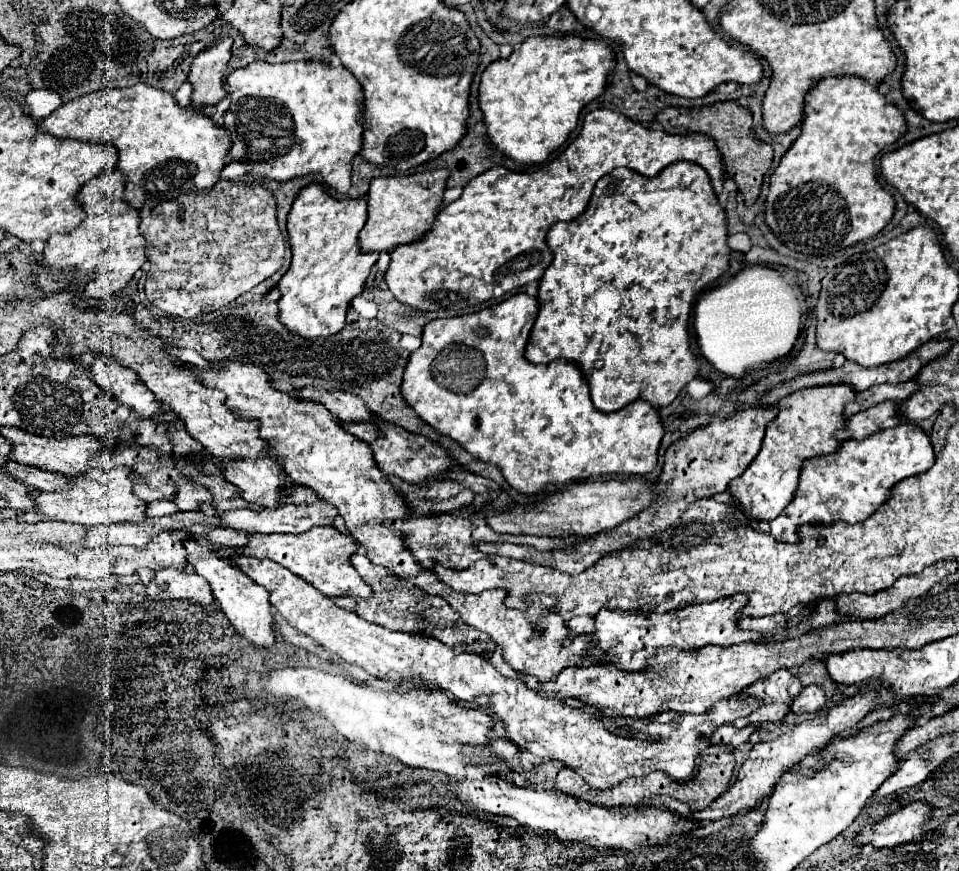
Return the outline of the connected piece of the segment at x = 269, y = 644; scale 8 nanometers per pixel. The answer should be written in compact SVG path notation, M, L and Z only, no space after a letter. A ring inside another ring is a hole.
M188 539L184 543L184 547L188 551L188 559L194 565L196 573L202 575L208 581L208 585L214 593L214 599L218 599L220 609L230 619L232 627L242 637L246 637L250 643L254 643L258 647L264 647L264 649L272 649L274 643L276 643L276 637L274 637L274 617L270 613L272 605L270 605L270 599L268 599L268 591L264 587L256 585L252 579L248 579L246 573L238 571L228 561L220 559L212 549L208 549L208 547L192 541L192 539Z

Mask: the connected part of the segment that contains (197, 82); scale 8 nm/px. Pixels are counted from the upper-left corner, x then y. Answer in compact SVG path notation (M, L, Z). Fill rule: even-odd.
M226 37L194 57L188 73L188 83L192 85L190 101L194 107L218 105L226 97L224 73L230 61L230 47L232 39Z

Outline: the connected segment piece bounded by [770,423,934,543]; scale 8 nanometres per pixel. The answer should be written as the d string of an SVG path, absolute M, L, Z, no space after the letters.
M900 423L894 429L878 431L862 441L842 441L838 453L802 463L800 483L794 493L794 499L776 519L770 521L770 535L778 541L796 543L796 527L804 523L860 523L890 497L890 487L894 483L910 475L924 473L932 465L932 443L916 423Z

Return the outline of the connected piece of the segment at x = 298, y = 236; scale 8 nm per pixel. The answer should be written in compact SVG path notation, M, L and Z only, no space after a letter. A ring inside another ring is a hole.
M318 183L304 187L286 221L292 263L278 281L278 319L290 333L304 339L330 337L344 327L346 311L356 295L362 293L370 267L378 253L362 253L358 247L358 233L368 219L364 199L336 201Z

